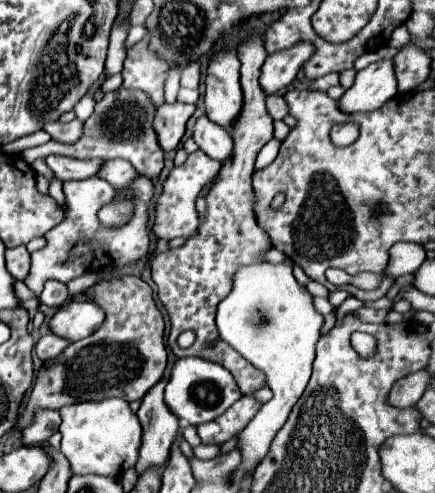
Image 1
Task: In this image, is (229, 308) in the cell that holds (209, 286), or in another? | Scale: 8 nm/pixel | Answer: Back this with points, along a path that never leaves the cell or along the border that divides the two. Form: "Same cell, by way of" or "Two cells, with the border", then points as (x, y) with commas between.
Two cells, with the border (235, 273), (233, 273), (232, 289), (230, 290), (230, 293), (219, 303), (219, 306), (217, 307), (215, 323), (217, 324), (219, 334)

